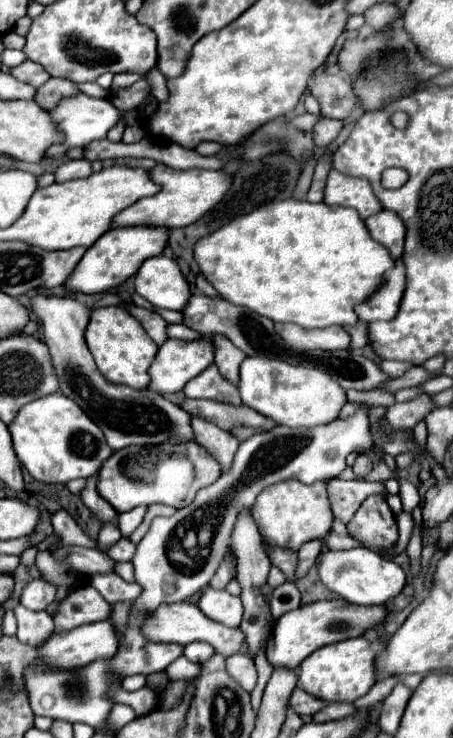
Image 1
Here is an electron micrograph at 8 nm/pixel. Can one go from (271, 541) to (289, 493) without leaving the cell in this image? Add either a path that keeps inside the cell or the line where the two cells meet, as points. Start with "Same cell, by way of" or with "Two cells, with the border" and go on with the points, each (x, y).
Same cell, by way of (284, 517)

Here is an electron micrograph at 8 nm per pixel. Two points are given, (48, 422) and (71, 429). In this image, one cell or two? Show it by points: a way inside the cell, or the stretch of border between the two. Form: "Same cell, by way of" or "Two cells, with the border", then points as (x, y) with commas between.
Same cell, by way of (60, 424)

